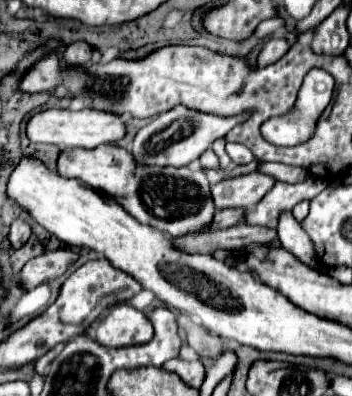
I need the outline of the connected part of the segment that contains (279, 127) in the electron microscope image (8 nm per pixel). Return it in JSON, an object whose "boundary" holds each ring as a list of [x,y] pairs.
{"boundary":[[[315,68],[313,72],[307,72],[307,76],[303,80],[303,86],[301,86],[301,90],[299,90],[297,95],[297,104],[295,104],[289,114],[267,120],[261,126],[263,138],[267,138],[269,142],[273,142],[277,146],[293,146],[293,144],[305,142],[311,136],[311,132],[313,132],[313,124],[319,118],[319,112],[323,112],[325,106],[331,102],[333,88],[335,88],[333,76],[329,76],[329,72],[325,72],[323,68]]]}

